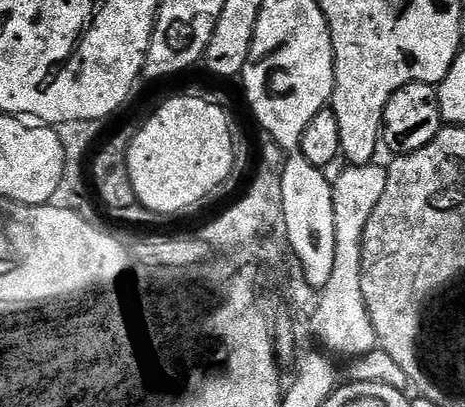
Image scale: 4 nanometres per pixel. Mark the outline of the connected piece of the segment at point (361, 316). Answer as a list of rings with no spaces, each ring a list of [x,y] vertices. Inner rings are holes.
[[[376,165],[348,166],[333,184],[336,254],[330,280],[321,290],[314,324],[317,325],[316,336],[319,341],[322,340],[334,353],[348,356],[347,358],[365,356],[378,346],[378,336],[367,312],[361,286],[363,231],[387,186],[386,168],[383,165]]]

